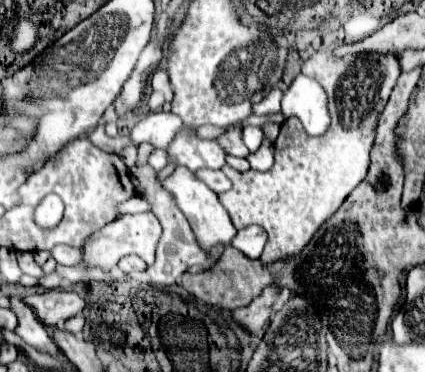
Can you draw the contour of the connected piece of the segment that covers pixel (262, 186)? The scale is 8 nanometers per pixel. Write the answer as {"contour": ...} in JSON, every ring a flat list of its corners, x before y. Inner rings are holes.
{"contour":[[326,50,314,52,302,66,302,74,318,80,326,94,328,94,328,108,332,116,332,124,324,136,308,136,300,124,298,118,284,120,284,126,280,126,280,136,274,142,276,148,276,162,268,172,238,172,234,168,222,168,224,174,232,180,232,188,224,194,220,194,222,206,228,210,232,224,236,230,242,230,250,224,258,224,268,232,268,244,260,256,264,264,280,260,284,256,290,256,298,252,308,240,314,236,314,232,328,220,336,208,344,202,344,198,366,178,368,166,370,166,370,150,374,146,374,132,378,118,390,98,392,88,396,86,396,80,400,76,400,62,396,54,346,54,346,56,332,56],[366,76,370,76,376,82,376,88,366,88]]}

